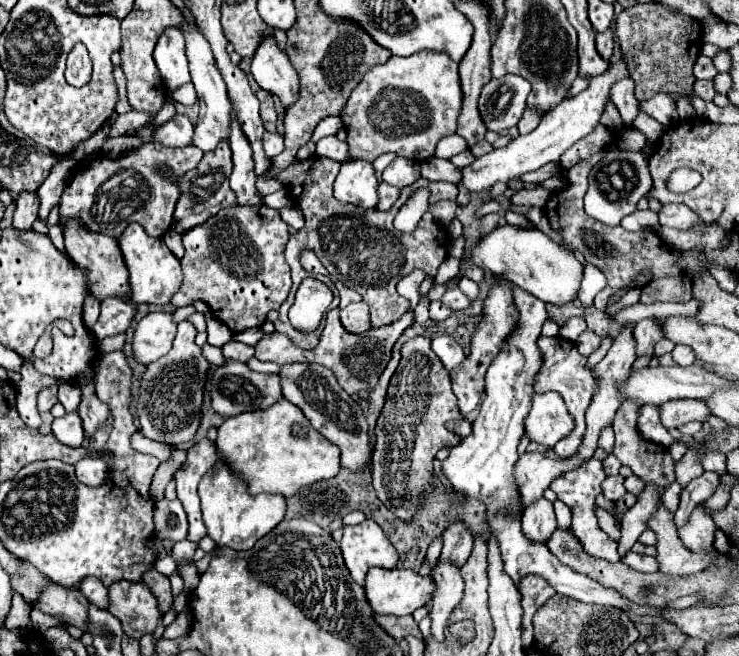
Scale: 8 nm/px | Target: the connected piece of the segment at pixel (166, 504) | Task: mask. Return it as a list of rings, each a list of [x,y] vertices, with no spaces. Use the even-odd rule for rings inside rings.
[[[159,500],[155,502],[155,536],[161,540],[185,540],[187,538],[187,514],[183,510],[183,504],[179,500]]]

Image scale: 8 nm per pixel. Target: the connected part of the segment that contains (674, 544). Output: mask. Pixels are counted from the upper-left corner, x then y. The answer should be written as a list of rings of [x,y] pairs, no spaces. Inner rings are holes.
[[[661,506],[657,514],[649,520],[649,528],[657,534],[657,564],[659,572],[667,576],[695,576],[701,572],[709,558],[693,556],[693,552],[687,552],[683,542],[677,536],[675,524],[671,524],[671,514]]]

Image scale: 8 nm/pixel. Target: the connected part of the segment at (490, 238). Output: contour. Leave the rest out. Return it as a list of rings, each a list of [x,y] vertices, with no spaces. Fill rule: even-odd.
[[[511,224],[497,226],[487,236],[479,238],[467,260],[463,264],[473,264],[479,268],[487,268],[493,274],[499,274],[513,284],[521,286],[525,292],[537,296],[547,304],[565,304],[571,302],[575,292],[579,290],[583,266],[577,262],[573,252],[555,244],[547,234],[537,228],[517,228]]]

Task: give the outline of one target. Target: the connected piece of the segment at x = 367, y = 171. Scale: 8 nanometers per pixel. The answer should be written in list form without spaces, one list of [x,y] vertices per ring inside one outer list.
[[[367,160],[343,162],[335,180],[335,198],[359,208],[375,208],[377,178],[373,166]]]

